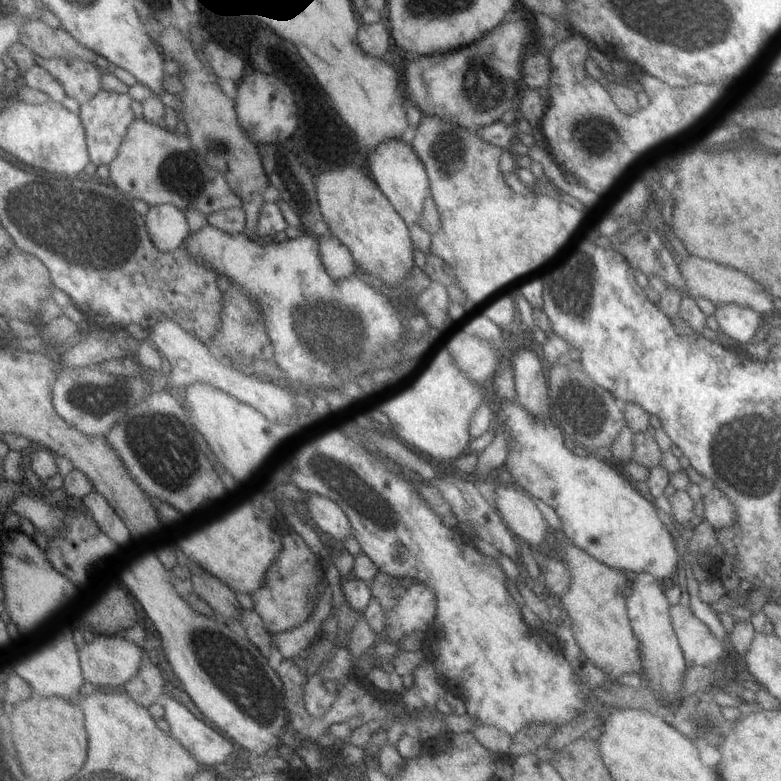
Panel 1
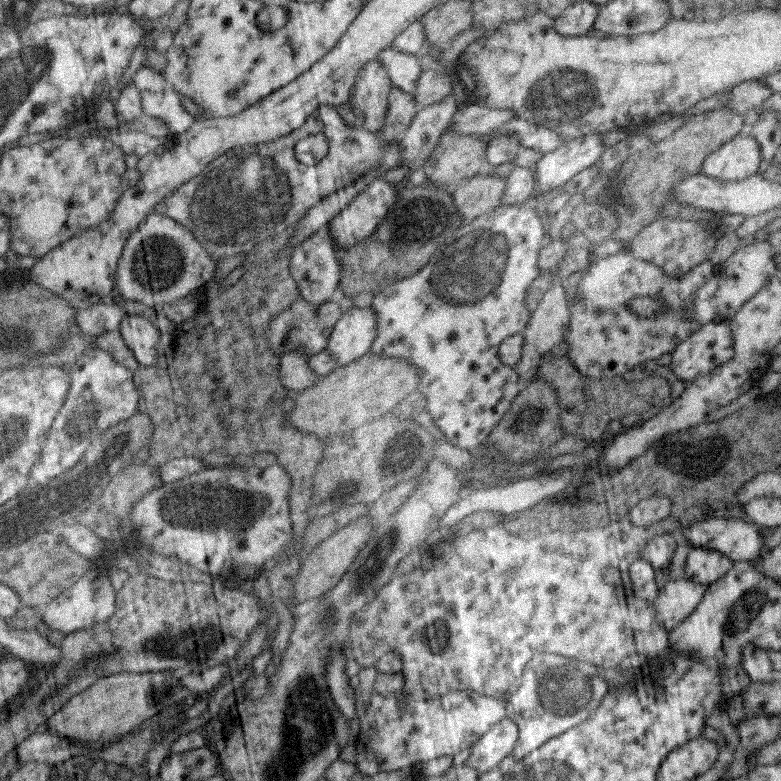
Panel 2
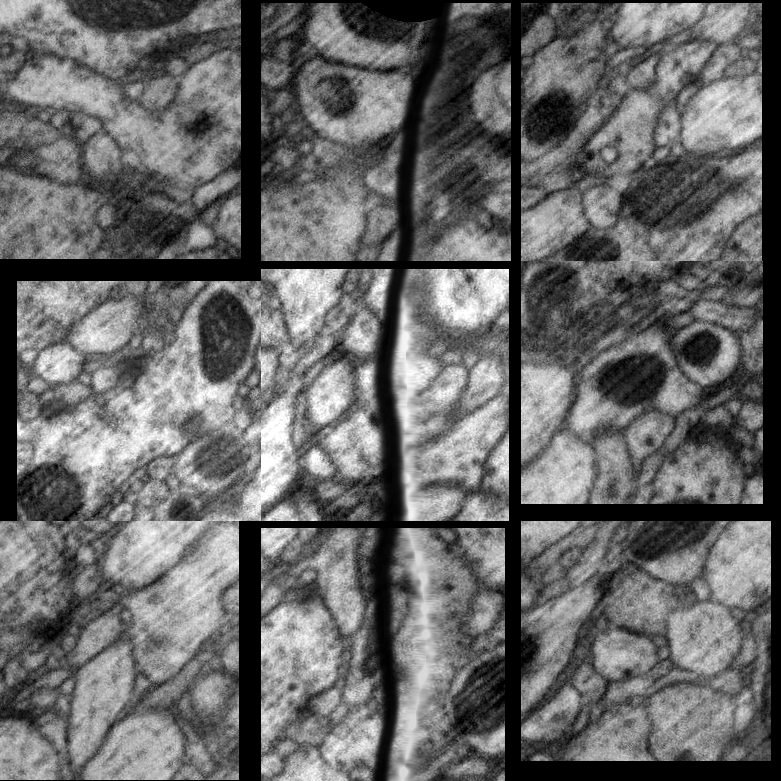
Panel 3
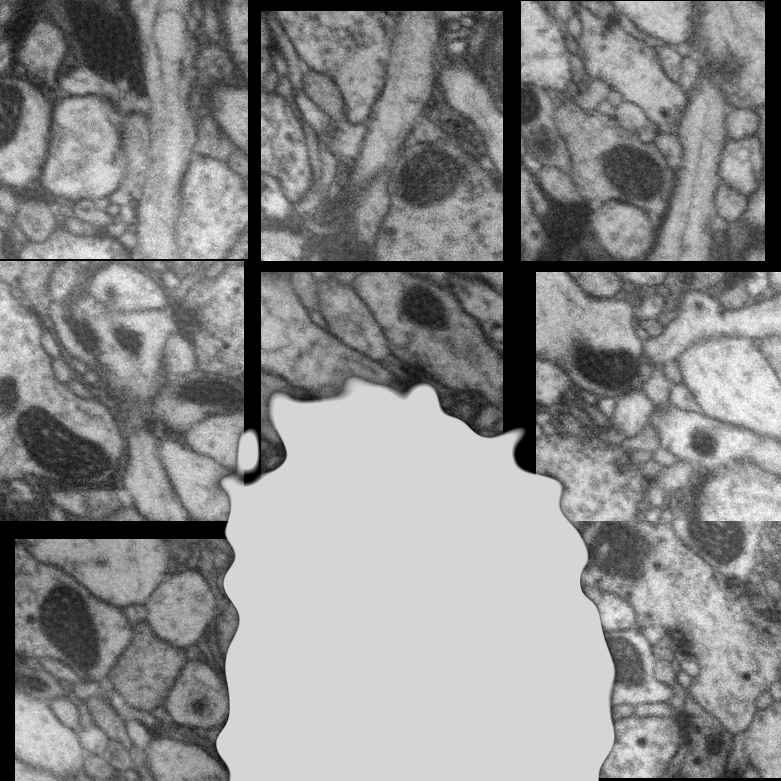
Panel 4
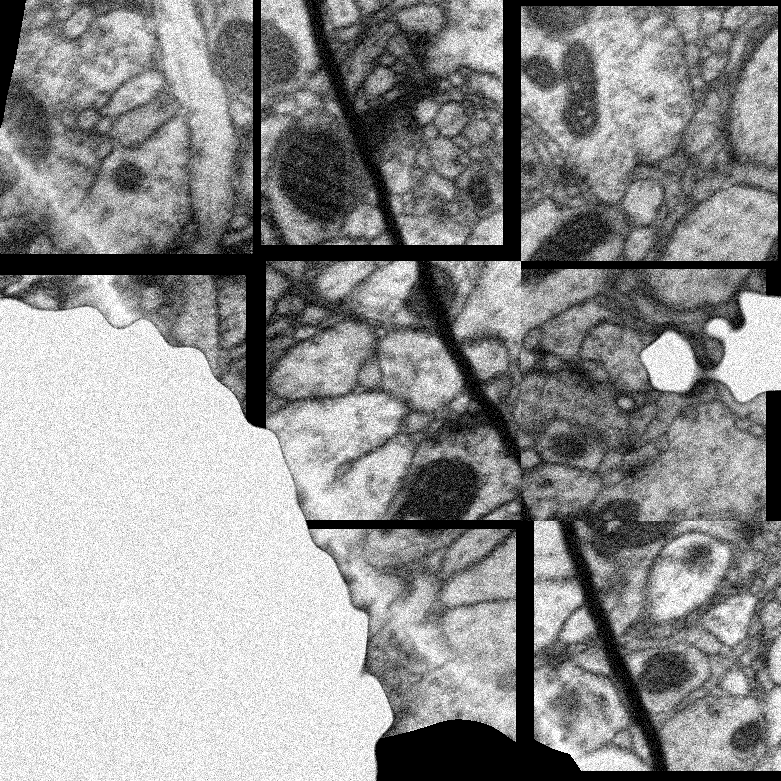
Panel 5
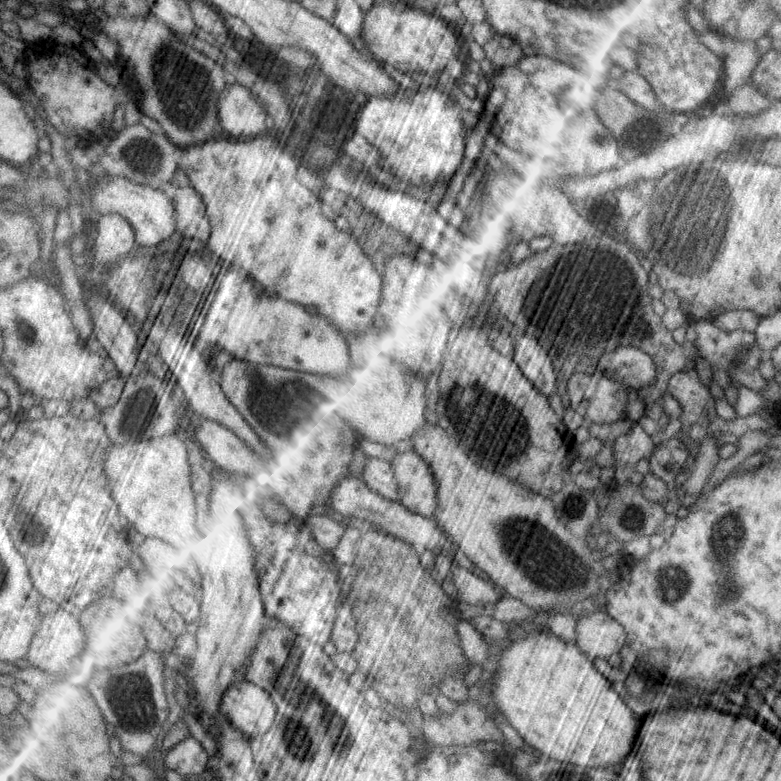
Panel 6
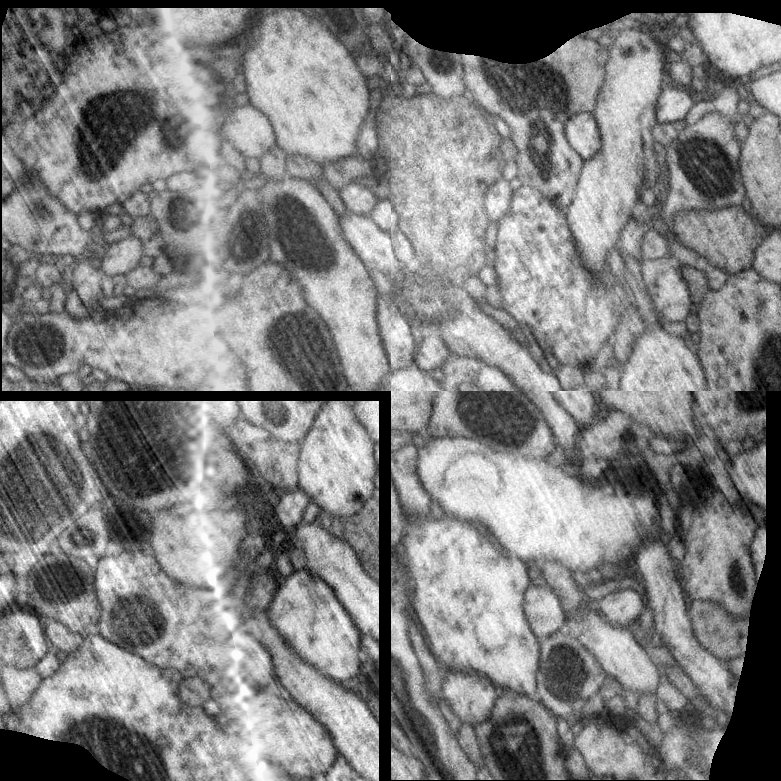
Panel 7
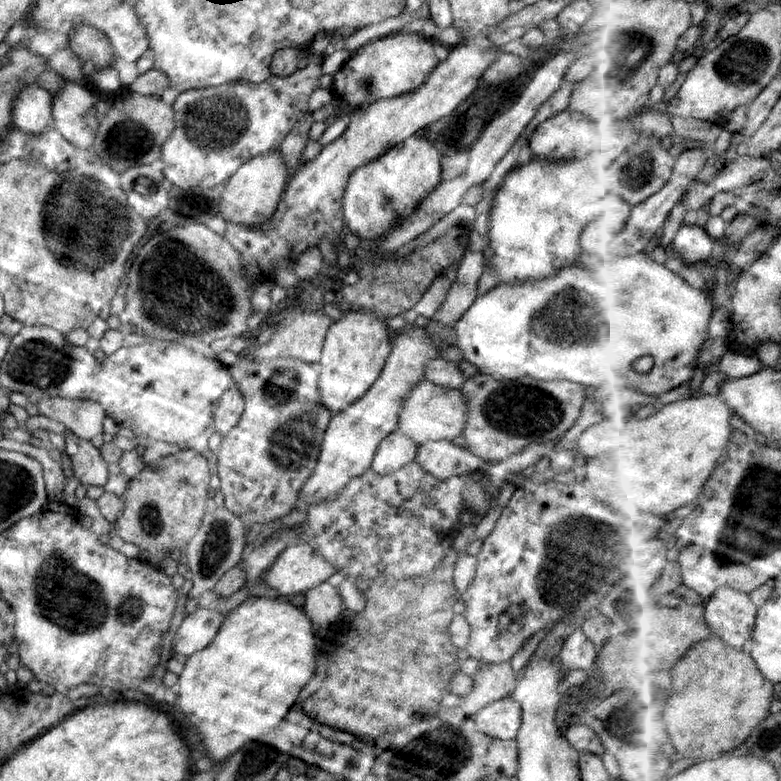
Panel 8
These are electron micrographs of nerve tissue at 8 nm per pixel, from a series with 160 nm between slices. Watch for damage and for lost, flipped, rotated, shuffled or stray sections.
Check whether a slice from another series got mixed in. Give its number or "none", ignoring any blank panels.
2

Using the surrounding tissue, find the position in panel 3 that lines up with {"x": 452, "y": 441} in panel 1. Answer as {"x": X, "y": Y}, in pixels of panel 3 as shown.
{"x": 330, "y": 477}

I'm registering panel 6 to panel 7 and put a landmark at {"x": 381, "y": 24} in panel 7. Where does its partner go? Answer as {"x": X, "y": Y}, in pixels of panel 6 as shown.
{"x": 486, "y": 767}

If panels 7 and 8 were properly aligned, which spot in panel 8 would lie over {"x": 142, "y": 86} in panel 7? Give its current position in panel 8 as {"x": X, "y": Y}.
{"x": 77, "y": 634}

